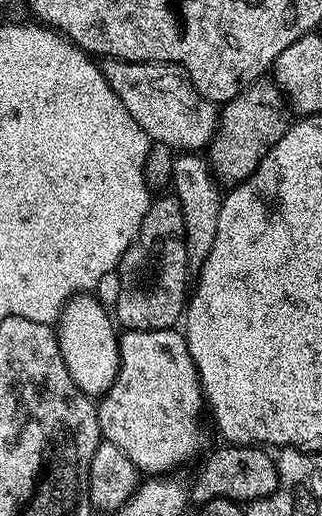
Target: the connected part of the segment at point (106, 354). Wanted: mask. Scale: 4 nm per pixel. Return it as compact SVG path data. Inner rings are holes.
M76 295L61 310L56 322L57 338L71 379L91 398L101 397L117 378L120 367L120 343L111 315L93 295Z

